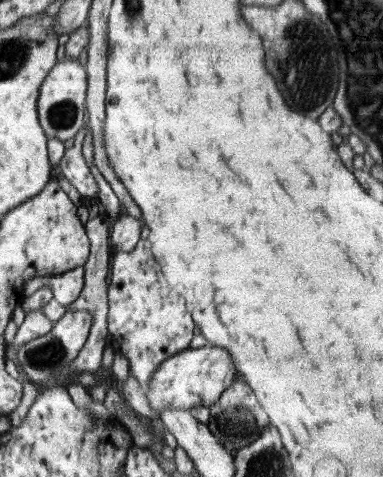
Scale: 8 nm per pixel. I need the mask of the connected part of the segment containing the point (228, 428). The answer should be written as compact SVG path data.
M236 378L236 381L220 395L218 402L210 406L210 420L207 425L212 434L230 452L236 454L244 445L258 439L270 421L249 385L242 378Z

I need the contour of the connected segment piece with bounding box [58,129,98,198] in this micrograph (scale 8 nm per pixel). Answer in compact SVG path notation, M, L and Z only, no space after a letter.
M82 129L76 133L74 145L65 150L58 168L60 168L60 174L64 176L64 179L68 179L82 197L96 198L98 186L84 156L82 156L82 145L86 131L88 130Z

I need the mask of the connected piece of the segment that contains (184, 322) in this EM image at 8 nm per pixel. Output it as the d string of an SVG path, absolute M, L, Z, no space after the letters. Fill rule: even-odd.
M140 239L131 251L117 252L112 258L112 276L108 290L108 331L110 344L126 356L130 372L143 388L158 365L168 357L189 348L196 334L184 298L173 291L154 260L149 239Z

